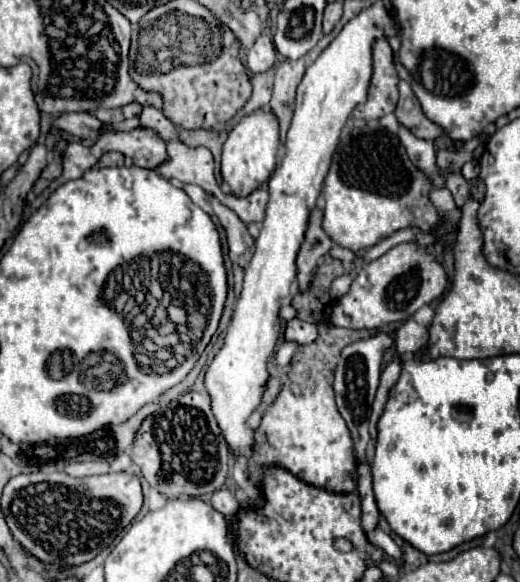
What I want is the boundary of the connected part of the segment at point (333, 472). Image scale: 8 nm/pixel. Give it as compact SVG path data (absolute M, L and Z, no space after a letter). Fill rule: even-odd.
M324 255L322 263L314 271L314 279L310 287L292 297L292 305L298 309L298 317L302 321L316 323L320 335L314 343L298 349L298 353L294 355L290 363L292 365L288 373L290 381L284 383L274 405L264 413L262 423L256 429L256 449L248 461L250 483L246 489L240 489L236 493L238 501L244 507L258 509L262 505L260 489L262 489L266 467L270 465L282 467L290 471L292 475L296 475L300 481L332 491L332 493L352 493L356 489L354 443L342 415L336 409L332 379L334 379L334 369L336 369L340 351L354 339L364 339L366 335L370 335L370 331L342 329L342 327L334 327L330 321L330 311L334 307L334 301L330 299L328 289L330 289L330 283L342 273L344 273L344 265L338 259ZM312 309L318 309L318 315Z

